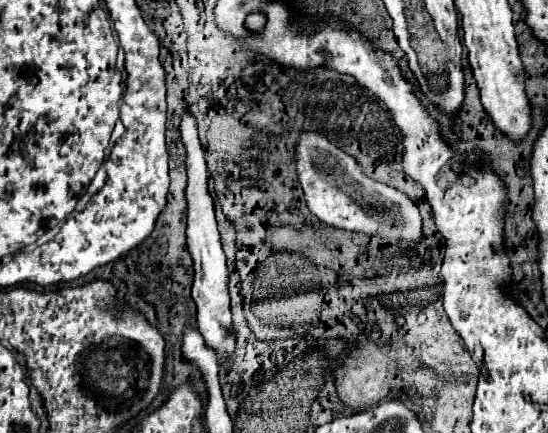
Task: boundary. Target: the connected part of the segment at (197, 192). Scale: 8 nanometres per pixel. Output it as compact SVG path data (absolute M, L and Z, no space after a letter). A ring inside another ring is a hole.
M186 108L186 112L182 114L180 136L186 150L186 172L188 172L186 236L188 236L188 252L194 258L194 272L196 272L192 298L198 308L198 330L218 354L228 356L234 352L234 336L230 332L232 316L230 316L230 298L228 298L228 268L226 268L226 256L220 246L220 234L214 216L214 200L208 192L208 168L204 160L204 148L198 136L198 122L190 112L190 108Z

